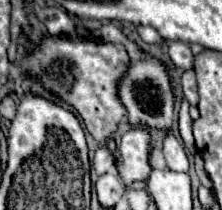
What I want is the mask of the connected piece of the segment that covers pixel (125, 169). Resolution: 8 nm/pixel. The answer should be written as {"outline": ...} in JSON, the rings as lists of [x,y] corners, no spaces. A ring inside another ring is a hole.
{"outline":[[[142,127],[130,129],[122,135],[118,145],[120,153],[120,179],[126,185],[144,189],[144,179],[150,175],[148,155],[150,155],[150,133]]]}

